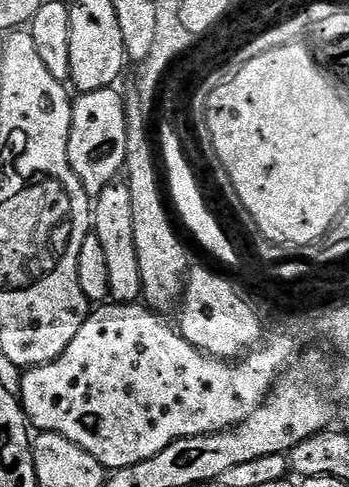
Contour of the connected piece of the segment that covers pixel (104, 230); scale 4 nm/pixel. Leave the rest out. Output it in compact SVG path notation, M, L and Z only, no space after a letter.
M126 181L112 182L94 199L93 237L101 240L101 248L105 250L105 264L109 266L110 297L119 304L139 302L143 292L141 272L138 270L137 248L134 247L131 216L130 190Z

